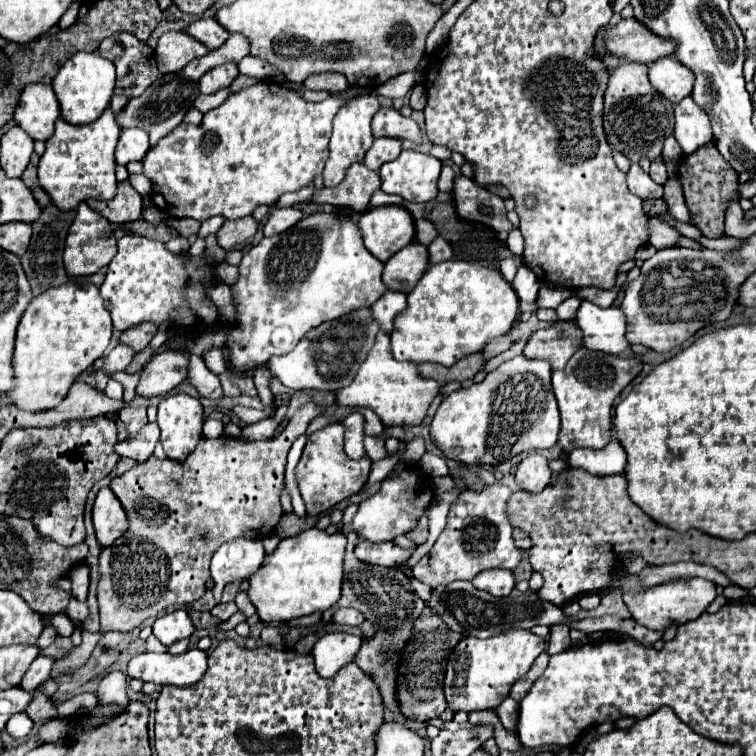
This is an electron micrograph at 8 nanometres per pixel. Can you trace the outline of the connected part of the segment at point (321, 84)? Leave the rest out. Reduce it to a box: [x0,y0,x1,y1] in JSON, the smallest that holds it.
[304,73,348,93]

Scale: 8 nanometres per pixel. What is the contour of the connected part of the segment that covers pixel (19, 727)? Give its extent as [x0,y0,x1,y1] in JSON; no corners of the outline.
[6,713,32,739]

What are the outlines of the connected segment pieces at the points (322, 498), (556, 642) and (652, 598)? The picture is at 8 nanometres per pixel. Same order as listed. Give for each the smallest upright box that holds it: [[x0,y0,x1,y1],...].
[[296,423,372,515],[548,625,570,653],[622,577,716,631]]

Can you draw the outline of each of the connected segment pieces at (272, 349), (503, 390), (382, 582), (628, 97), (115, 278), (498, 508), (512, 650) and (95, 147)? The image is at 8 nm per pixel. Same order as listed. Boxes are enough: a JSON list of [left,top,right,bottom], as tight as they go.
[[226,213,386,373],[430,355,560,465],[338,505,426,711],[604,61,674,163],[100,233,218,331],[412,485,520,587],[444,631,546,711],[38,109,120,211]]

